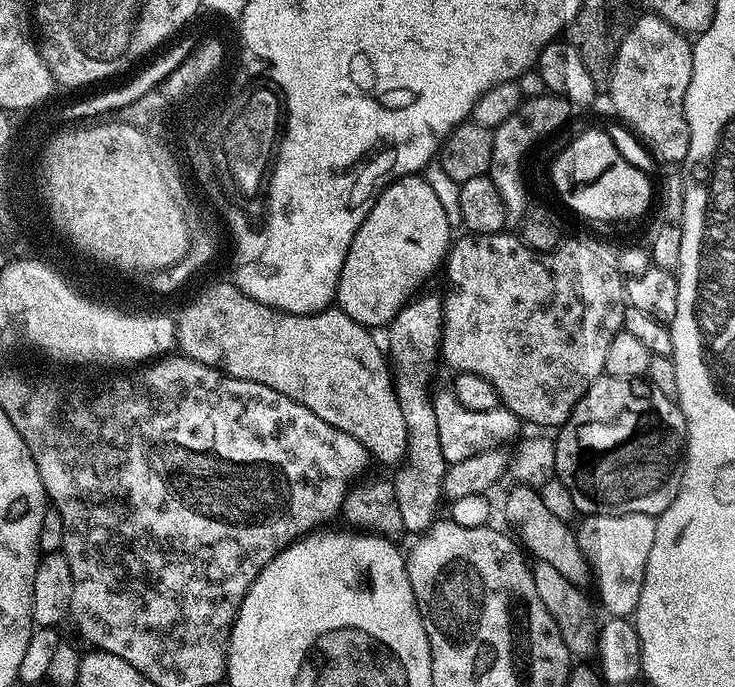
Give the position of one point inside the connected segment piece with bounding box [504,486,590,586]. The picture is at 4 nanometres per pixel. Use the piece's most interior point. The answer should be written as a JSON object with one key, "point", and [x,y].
{"point":[551,539]}

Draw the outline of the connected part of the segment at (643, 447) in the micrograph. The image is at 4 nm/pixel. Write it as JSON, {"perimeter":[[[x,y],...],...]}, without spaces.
{"perimeter":[[[600,376],[592,383],[590,390],[586,390],[586,394],[580,399],[578,406],[574,406],[568,421],[560,425],[554,439],[556,441],[556,453],[554,454],[554,462],[556,463],[555,479],[560,480],[562,486],[566,486],[566,490],[570,490],[570,495],[574,498],[576,511],[581,517],[617,516],[618,514],[646,514],[647,516],[657,517],[664,513],[666,506],[670,506],[670,502],[674,502],[674,498],[678,494],[682,474],[684,473],[688,427],[684,421],[684,415],[679,403],[673,397],[662,394],[662,390],[652,387],[647,379],[637,378],[631,380],[630,378]]]}

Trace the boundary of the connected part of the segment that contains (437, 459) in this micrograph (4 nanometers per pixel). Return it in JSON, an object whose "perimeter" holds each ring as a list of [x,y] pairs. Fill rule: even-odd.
{"perimeter":[[[425,294],[417,295],[415,298],[408,301],[408,305],[396,315],[392,321],[386,325],[386,333],[388,332],[388,344],[386,343],[386,355],[390,361],[390,367],[392,370],[392,378],[396,386],[396,397],[398,398],[398,406],[402,406],[402,419],[406,422],[406,434],[408,435],[408,441],[406,442],[406,450],[403,460],[400,461],[398,467],[395,469],[396,476],[391,477],[392,485],[394,486],[394,494],[396,495],[396,501],[398,502],[398,510],[402,513],[402,522],[404,523],[404,531],[408,534],[423,534],[432,527],[434,521],[437,519],[438,513],[436,511],[440,508],[440,500],[442,501],[442,495],[444,493],[444,475],[448,469],[448,464],[444,461],[444,455],[442,454],[442,442],[438,438],[438,418],[436,417],[436,401],[434,399],[434,391],[432,392],[432,379],[436,376],[436,360],[438,364],[438,355],[440,351],[440,341],[442,339],[442,331],[444,328],[444,309],[442,300],[439,295],[437,296],[424,296]]]}

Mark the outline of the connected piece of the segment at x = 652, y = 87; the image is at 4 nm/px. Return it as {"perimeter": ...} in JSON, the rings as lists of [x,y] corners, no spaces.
{"perimeter":[[[657,14],[635,17],[628,33],[616,51],[616,60],[612,64],[612,77],[606,89],[606,95],[612,99],[612,108],[648,143],[648,148],[660,160],[668,164],[679,165],[690,150],[690,126],[686,122],[686,90],[692,77],[693,41],[679,28]]]}

